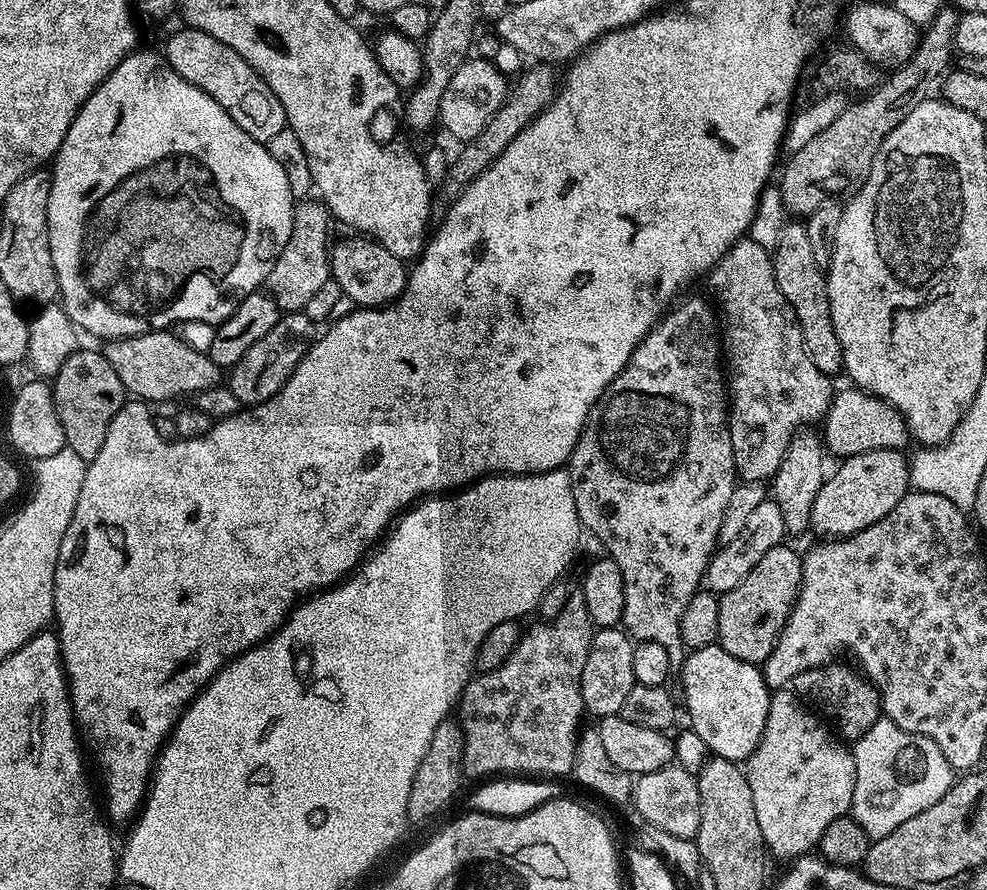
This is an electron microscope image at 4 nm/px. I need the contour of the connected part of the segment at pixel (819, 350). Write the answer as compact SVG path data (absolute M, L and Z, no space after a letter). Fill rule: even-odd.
M788 222L780 231L778 246L771 249L774 278L778 282L778 290L786 294L786 302L794 310L800 323L802 338L814 366L829 374L838 373L844 367L842 358L842 342L838 342L838 334L834 334L834 322L830 314L828 301L828 282L825 273L814 262L814 253L810 247L810 238L806 234L803 223Z

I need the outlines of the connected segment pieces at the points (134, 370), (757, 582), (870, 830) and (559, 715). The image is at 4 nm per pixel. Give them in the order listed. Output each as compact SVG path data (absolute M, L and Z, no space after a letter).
M172 330L143 332L140 336L125 336L123 340L103 345L104 357L114 366L114 374L122 378L122 386L129 397L145 402L172 400L175 396L190 398L221 383L222 370L209 358L207 351L191 348L174 333Z
M785 542L774 546L766 558L746 574L741 584L720 596L716 639L726 654L734 654L734 658L760 666L774 650L802 586L804 561L801 553L796 553L790 544Z
M887 718L876 720L874 726L870 726L870 730L866 730L866 734L855 741L852 757L856 763L856 781L850 815L873 841L890 834L902 822L934 806L954 783L954 770L950 762L946 762L946 754L942 754L942 750L929 736L910 734L910 730L902 730L902 726Z
M579 594L569 595L566 606L553 620L539 623L534 625L529 632L527 629L521 635L518 646L514 646L514 652L506 658L506 662L502 662L502 666L498 666L489 672L473 675L468 685L464 687L464 692L458 701L458 712L460 708L458 723L464 735L464 762L462 772L465 777L484 776L480 778L488 778L493 774L527 774L532 778L556 778L552 776L564 776L567 772L569 775L575 769L576 742L582 731L580 719L585 719L586 716L584 703L582 702L582 666L586 666L586 654L590 654L590 642L592 641L594 625L590 614L586 610L584 597Z

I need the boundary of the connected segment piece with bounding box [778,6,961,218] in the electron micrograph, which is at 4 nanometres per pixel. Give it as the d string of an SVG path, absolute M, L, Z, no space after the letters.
M941 7L936 17L923 29L916 51L893 71L896 73L885 84L883 81L865 98L860 99L862 101L858 104L856 102L849 103L848 108L839 113L838 118L835 118L826 130L822 130L820 134L815 134L806 146L787 157L789 159L788 165L785 166L784 173L781 174L780 181L778 181L785 213L792 215L793 212L796 215L793 217L807 218L815 208L822 206L822 202L840 194L836 192L851 194L866 182L866 178L870 174L872 159L878 154L878 150L884 139L890 134L890 130L894 130L894 126L898 126L898 122L902 122L902 118L906 118L906 114L910 114L910 110L914 110L914 106L918 106L923 100L929 99L933 95L932 87L935 84L937 87L941 83L942 77L949 71L950 65L948 63L951 62L952 56L954 57L952 39L960 18L961 13L955 7Z

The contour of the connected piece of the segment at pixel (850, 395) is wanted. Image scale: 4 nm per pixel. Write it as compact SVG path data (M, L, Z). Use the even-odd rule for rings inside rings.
M847 386L835 393L822 421L825 449L836 458L862 454L866 450L904 450L910 444L910 433L902 414L885 400L871 396L855 386Z

